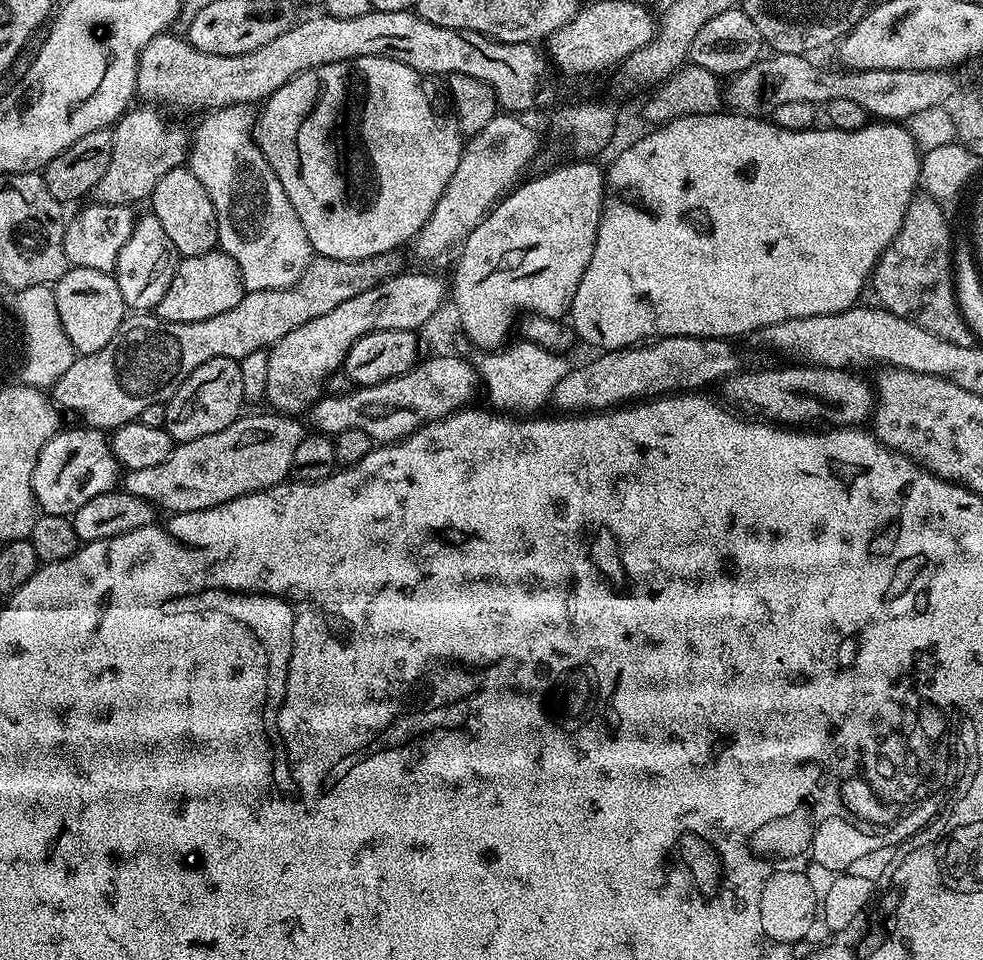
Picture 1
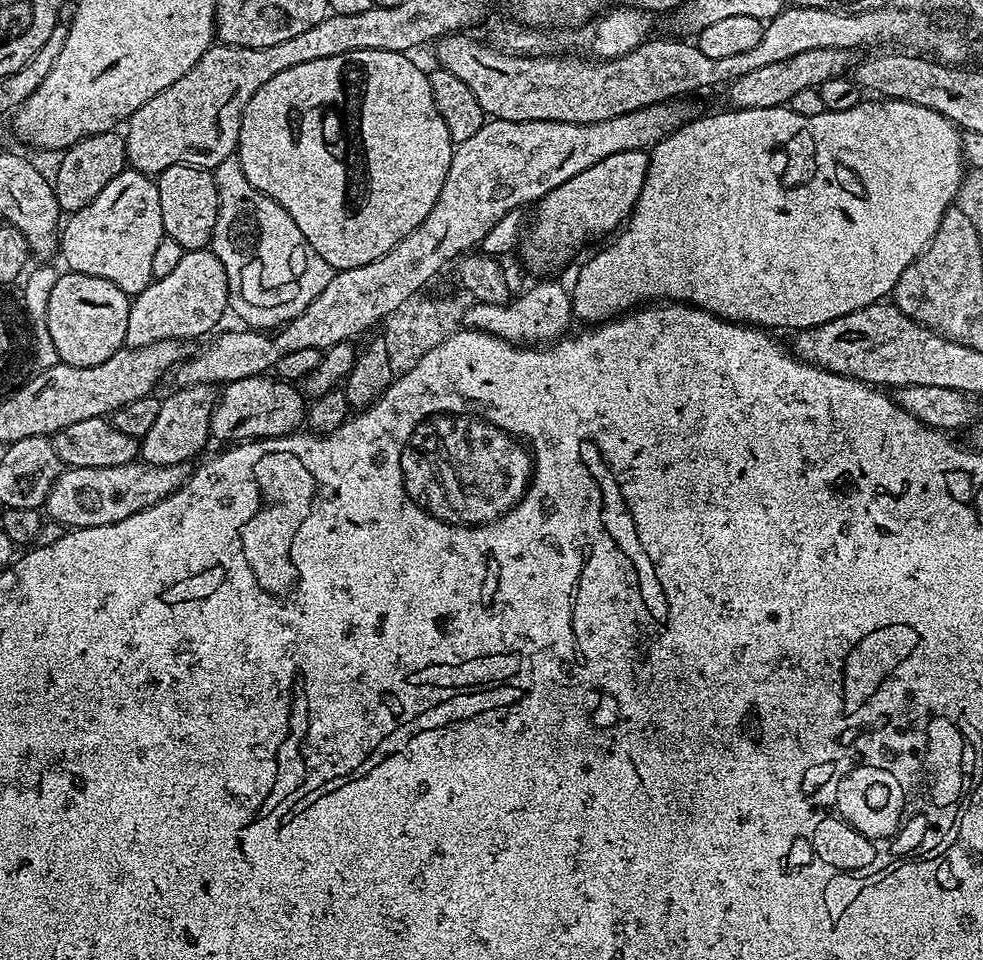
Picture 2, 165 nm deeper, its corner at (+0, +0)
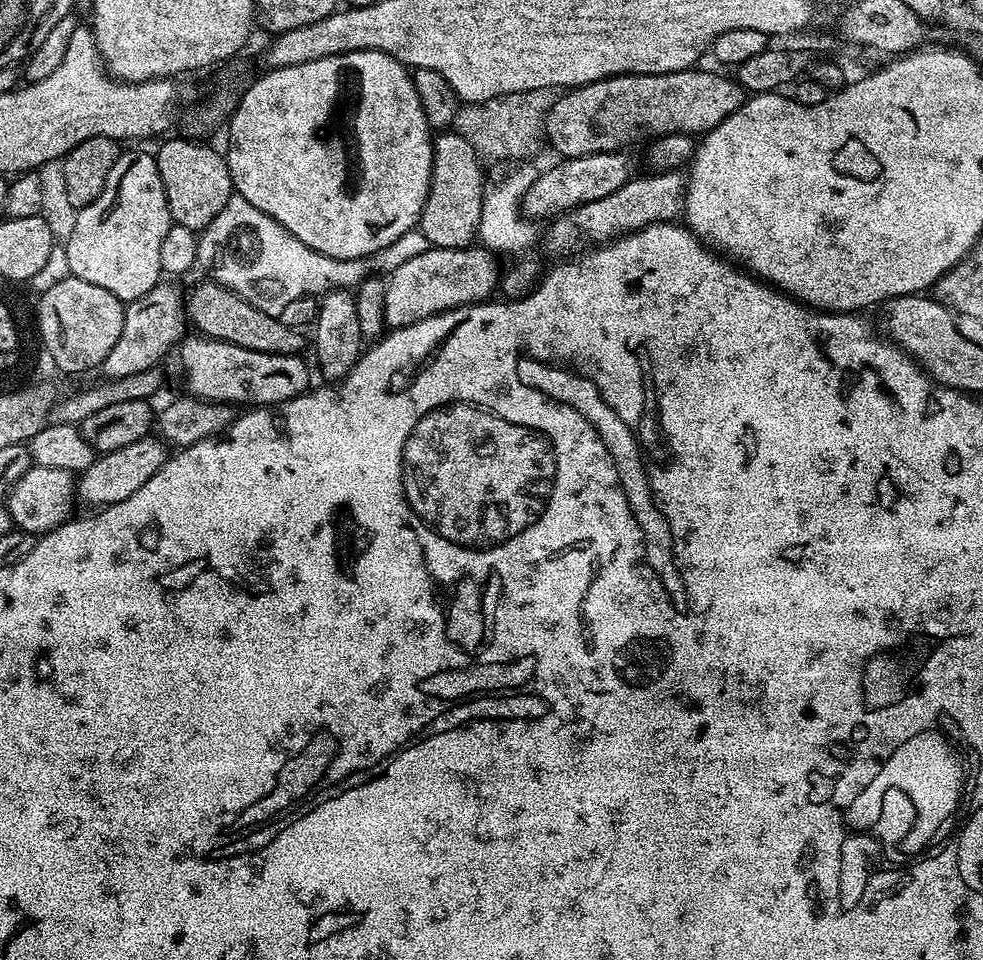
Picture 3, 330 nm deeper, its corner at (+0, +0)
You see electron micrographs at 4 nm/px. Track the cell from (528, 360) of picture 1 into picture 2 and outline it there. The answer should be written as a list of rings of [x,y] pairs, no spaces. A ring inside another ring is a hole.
[[[552,280],[536,283],[524,294],[513,297],[505,304],[475,301],[471,305],[465,312],[463,309],[460,316],[465,327],[524,346],[553,343],[567,333],[566,328],[574,318],[569,289]]]

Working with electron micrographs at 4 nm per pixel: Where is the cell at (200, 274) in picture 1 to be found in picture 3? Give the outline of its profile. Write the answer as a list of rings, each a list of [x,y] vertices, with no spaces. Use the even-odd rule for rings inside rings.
[[[161,282],[154,286],[142,298],[131,301],[125,307],[122,334],[118,334],[118,342],[114,342],[114,350],[106,354],[102,365],[103,375],[110,380],[126,378],[130,374],[145,372],[148,368],[156,368],[159,360],[168,351],[179,345],[186,329],[186,313],[184,302],[186,296],[172,284]]]

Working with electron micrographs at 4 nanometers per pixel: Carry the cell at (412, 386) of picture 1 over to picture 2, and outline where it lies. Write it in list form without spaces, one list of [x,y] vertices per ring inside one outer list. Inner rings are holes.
[[[271,375],[238,378],[219,389],[216,405],[210,418],[210,433],[224,442],[247,442],[249,440],[270,440],[274,436],[290,436],[305,423],[306,397],[295,383]]]

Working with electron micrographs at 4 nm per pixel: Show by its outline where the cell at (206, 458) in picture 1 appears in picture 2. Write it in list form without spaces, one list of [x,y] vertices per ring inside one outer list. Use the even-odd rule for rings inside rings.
[[[136,462],[126,466],[110,466],[109,468],[68,468],[61,471],[60,477],[54,482],[48,499],[44,501],[43,511],[46,513],[47,519],[64,525],[68,530],[122,522],[122,518],[126,518],[130,514],[138,514],[142,510],[154,506],[171,492],[177,492],[182,483],[180,472],[182,472],[182,468],[179,464],[153,468],[141,466]]]

